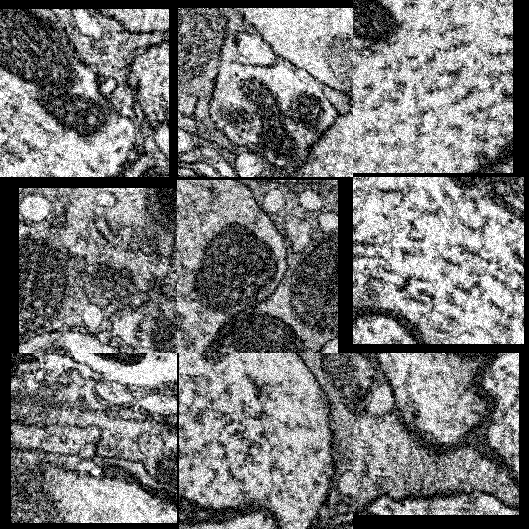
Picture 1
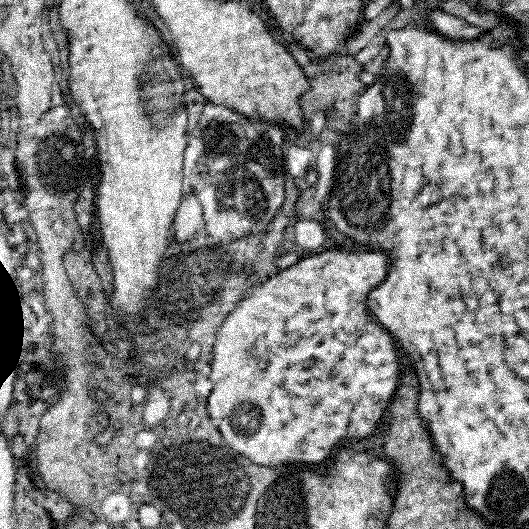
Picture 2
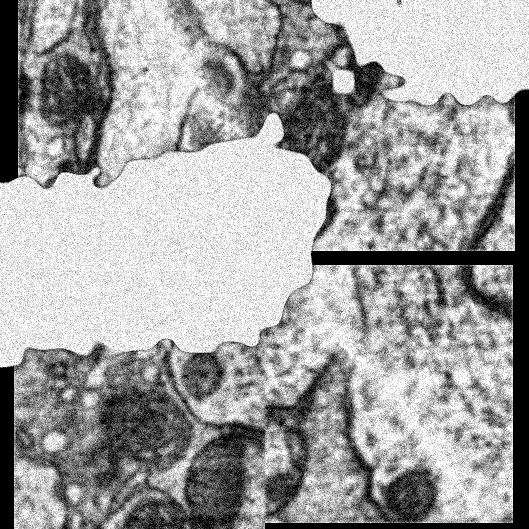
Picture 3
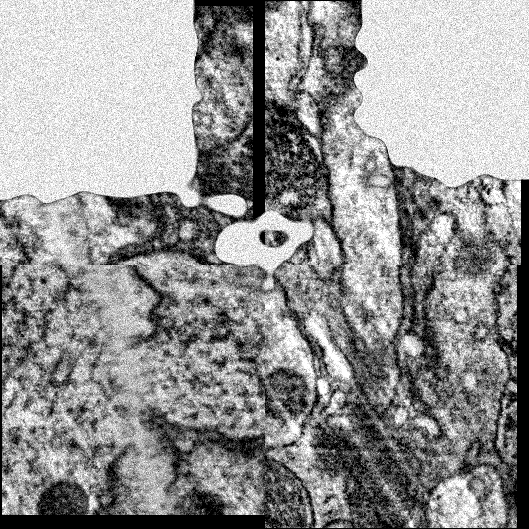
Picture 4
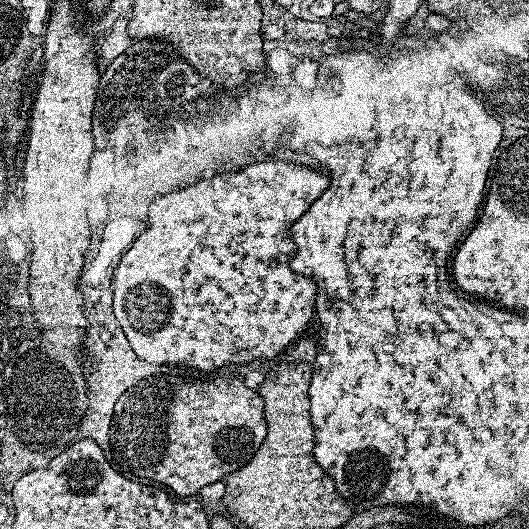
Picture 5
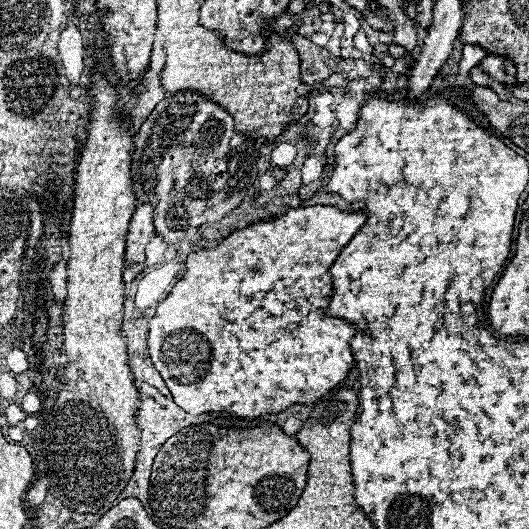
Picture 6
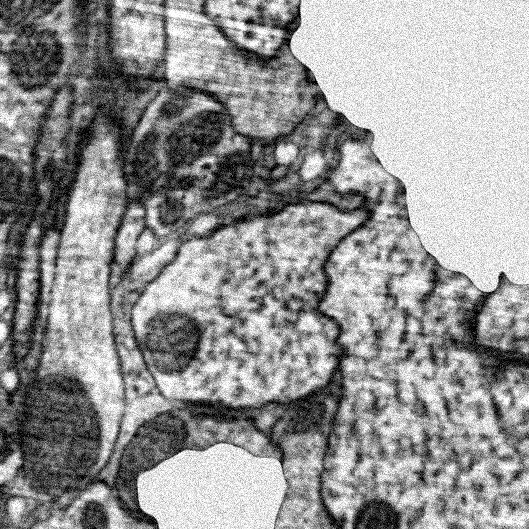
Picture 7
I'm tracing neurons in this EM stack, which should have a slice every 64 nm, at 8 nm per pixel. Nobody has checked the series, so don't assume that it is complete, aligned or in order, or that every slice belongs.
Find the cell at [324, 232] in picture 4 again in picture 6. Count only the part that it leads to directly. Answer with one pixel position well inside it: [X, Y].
[142, 231]

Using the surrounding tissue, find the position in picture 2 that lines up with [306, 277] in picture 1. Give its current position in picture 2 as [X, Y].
[210, 513]

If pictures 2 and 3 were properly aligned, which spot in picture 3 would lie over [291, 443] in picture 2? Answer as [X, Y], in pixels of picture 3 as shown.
[241, 408]

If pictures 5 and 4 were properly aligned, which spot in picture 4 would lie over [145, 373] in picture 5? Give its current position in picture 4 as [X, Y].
[281, 459]

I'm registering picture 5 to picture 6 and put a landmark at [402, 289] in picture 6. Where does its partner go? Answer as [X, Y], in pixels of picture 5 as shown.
[367, 248]

